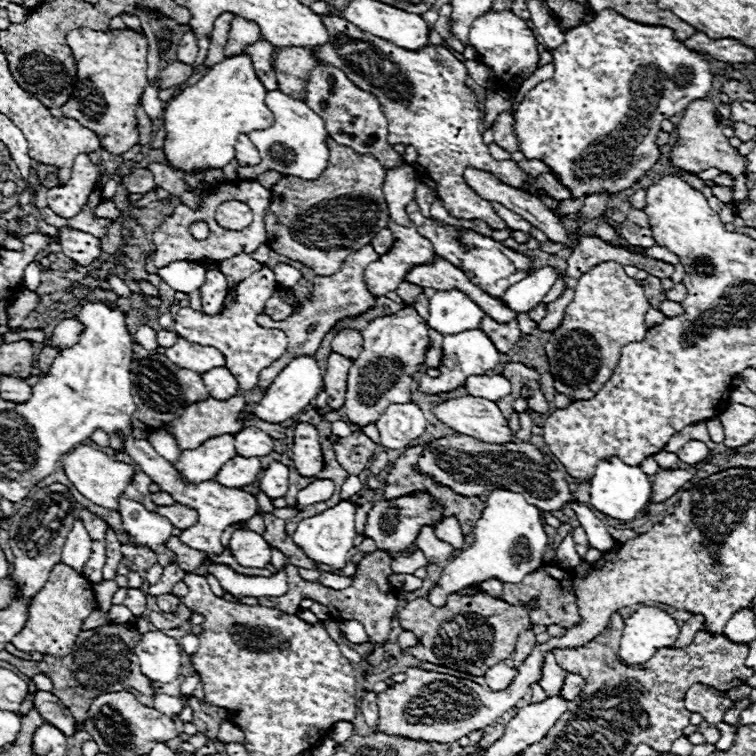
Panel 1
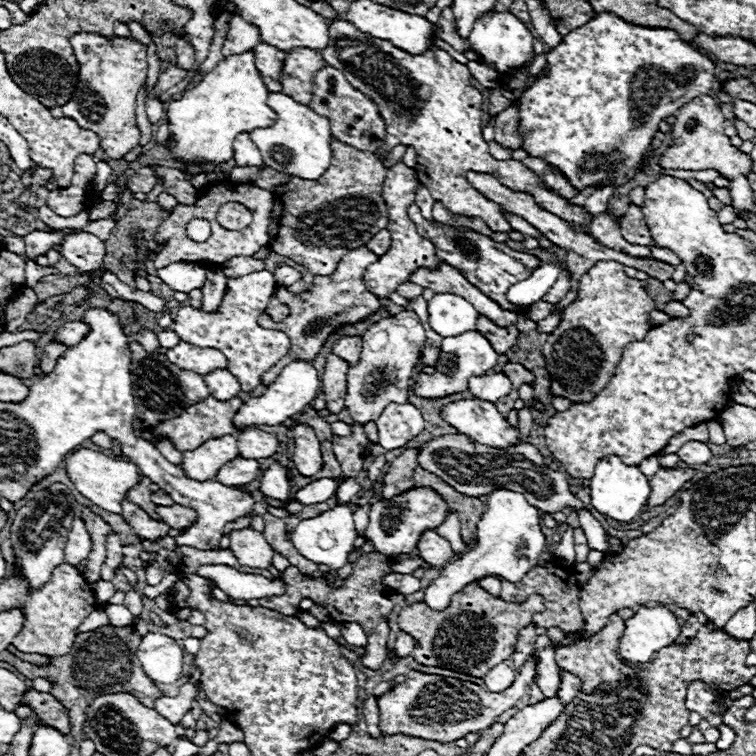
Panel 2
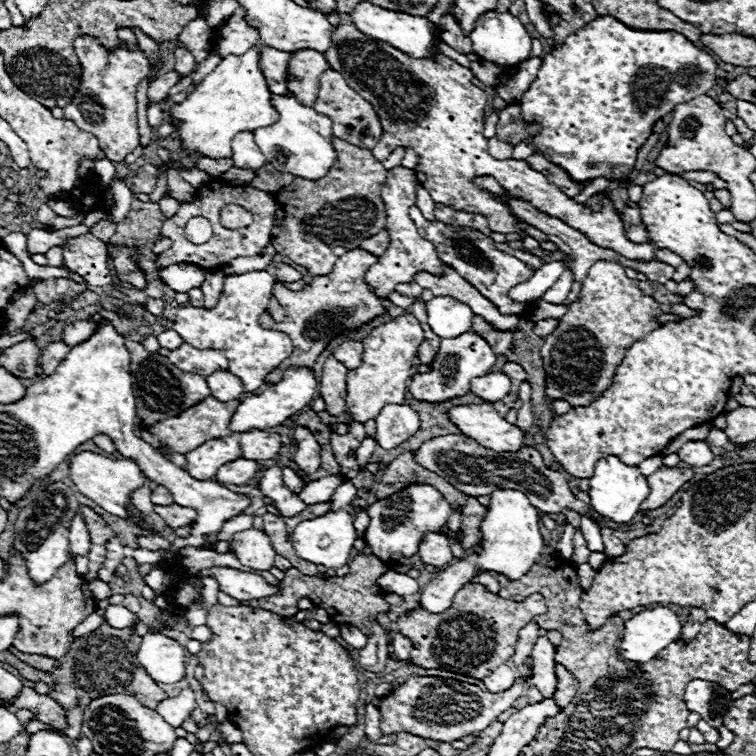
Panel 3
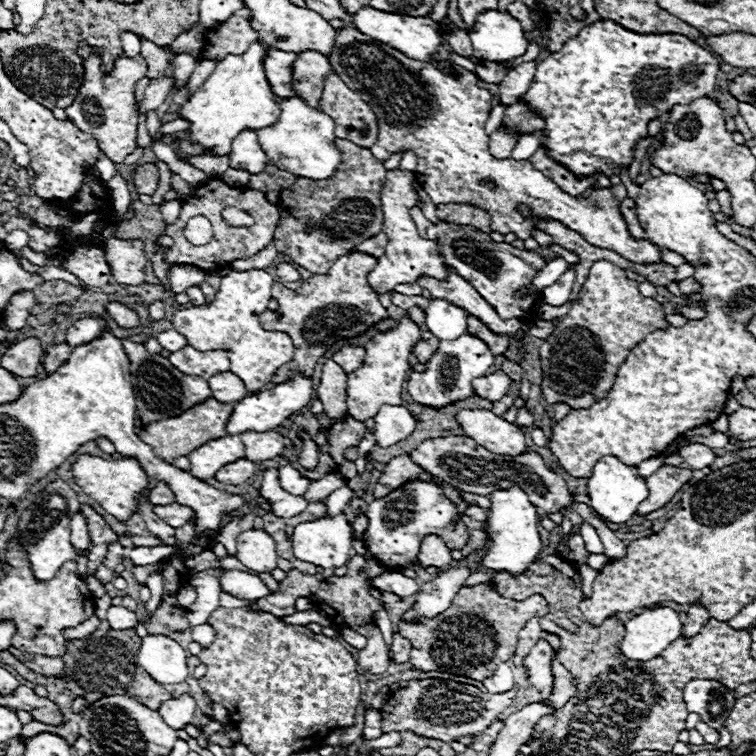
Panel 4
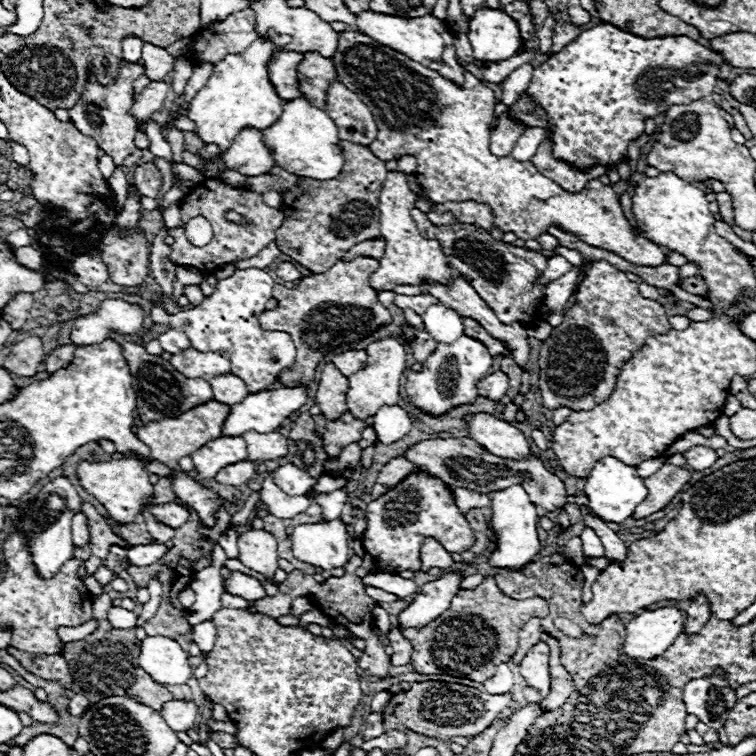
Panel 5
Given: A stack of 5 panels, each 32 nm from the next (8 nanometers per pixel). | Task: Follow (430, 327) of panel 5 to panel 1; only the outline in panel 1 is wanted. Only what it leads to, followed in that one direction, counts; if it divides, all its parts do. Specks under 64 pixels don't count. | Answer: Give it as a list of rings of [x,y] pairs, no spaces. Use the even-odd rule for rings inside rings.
[[[440,290],[430,298],[428,324],[444,336],[480,328],[484,316],[486,312],[460,290]]]

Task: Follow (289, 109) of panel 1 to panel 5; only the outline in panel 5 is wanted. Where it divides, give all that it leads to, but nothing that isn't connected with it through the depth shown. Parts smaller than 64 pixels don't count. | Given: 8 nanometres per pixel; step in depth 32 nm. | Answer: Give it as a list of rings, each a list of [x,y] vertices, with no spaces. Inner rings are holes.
[[[304,98],[284,100],[282,102],[282,116],[278,118],[278,122],[268,126],[268,128],[264,128],[264,130],[260,130],[260,132],[262,132],[262,140],[264,140],[266,148],[274,154],[276,164],[282,170],[290,172],[290,174],[296,174],[300,178],[312,178],[312,180],[330,180],[330,178],[336,178],[336,174],[340,174],[340,170],[342,170],[344,158],[342,158],[340,146],[336,146],[338,134],[336,134],[334,120],[324,110],[310,106]]]

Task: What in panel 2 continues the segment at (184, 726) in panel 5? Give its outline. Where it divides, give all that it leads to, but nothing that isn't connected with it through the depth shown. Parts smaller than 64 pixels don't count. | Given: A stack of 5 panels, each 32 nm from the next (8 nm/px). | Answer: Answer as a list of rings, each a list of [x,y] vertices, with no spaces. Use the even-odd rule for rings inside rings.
[[[190,678],[188,684],[182,686],[182,690],[180,690],[178,696],[174,696],[174,698],[170,698],[170,696],[160,696],[160,698],[156,700],[156,706],[154,706],[154,708],[156,708],[164,718],[168,718],[172,724],[180,722],[182,716],[184,716],[184,712],[192,708],[192,700],[196,698],[196,684],[198,684],[198,680],[196,680],[196,678]]]

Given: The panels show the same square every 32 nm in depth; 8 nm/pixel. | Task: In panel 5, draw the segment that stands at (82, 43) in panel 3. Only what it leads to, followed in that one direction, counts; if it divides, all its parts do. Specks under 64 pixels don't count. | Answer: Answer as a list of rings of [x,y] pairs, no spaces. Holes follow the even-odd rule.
[[[122,60],[120,68],[118,68],[118,74],[116,74],[116,80],[106,84],[106,86],[102,86],[98,82],[98,78],[94,74],[94,66],[92,66],[88,82],[86,82],[86,88],[82,90],[82,96],[78,98],[80,102],[76,102],[72,108],[68,108],[72,124],[82,134],[88,134],[88,136],[96,138],[100,150],[104,150],[112,158],[112,162],[116,166],[122,164],[124,158],[136,150],[134,136],[138,132],[138,122],[130,114],[130,110],[132,110],[132,104],[134,104],[134,80],[140,78],[144,74],[144,70],[146,70],[144,60],[138,60],[134,64]]]

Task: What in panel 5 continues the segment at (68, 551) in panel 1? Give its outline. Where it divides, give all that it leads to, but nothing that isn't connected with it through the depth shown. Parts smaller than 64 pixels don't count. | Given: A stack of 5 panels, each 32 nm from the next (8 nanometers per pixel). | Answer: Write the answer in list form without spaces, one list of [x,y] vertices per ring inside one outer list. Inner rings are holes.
[[[82,512],[72,518],[72,544],[76,548],[84,548],[84,546],[90,544],[88,524],[86,524],[86,516]]]

